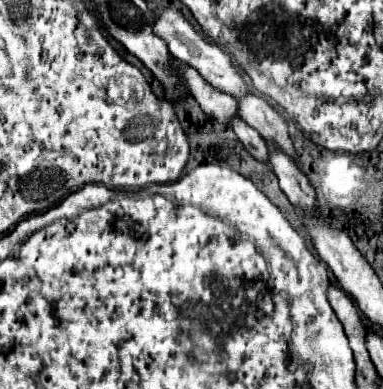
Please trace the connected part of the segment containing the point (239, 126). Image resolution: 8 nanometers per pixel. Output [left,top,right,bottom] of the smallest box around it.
[231,120,267,162]

